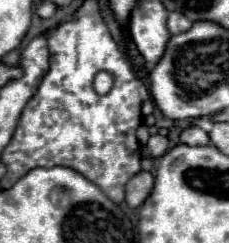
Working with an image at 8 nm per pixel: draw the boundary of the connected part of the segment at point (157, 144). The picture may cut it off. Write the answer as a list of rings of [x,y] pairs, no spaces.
[[[161,134],[151,136],[151,138],[149,138],[149,142],[147,142],[147,148],[149,148],[149,152],[151,152],[151,156],[153,156],[153,158],[163,156],[163,154],[167,152],[167,146],[169,146],[169,140],[167,140],[165,136],[161,136]]]

